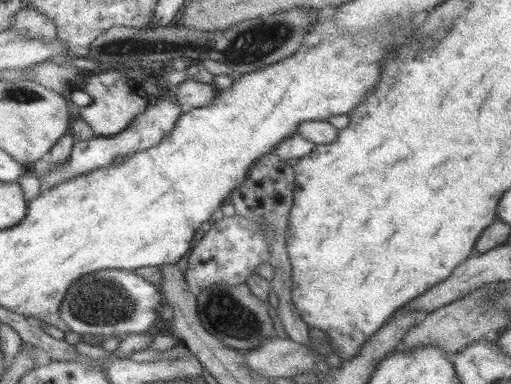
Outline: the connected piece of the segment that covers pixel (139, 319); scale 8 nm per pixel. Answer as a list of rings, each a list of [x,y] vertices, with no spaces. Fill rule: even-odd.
[[[113,268],[87,274],[74,282],[62,304],[61,316],[79,335],[105,335],[109,338],[122,332],[128,335],[144,333],[161,319],[157,306],[164,306],[164,301],[159,285],[145,280],[133,270]]]

